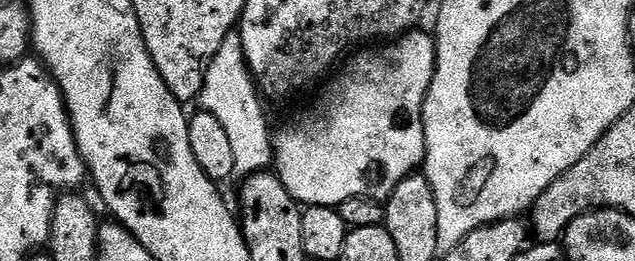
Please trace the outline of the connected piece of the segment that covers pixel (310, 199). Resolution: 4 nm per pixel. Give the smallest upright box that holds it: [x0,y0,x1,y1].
[275,28,437,208]

